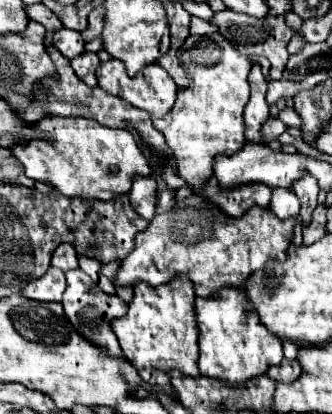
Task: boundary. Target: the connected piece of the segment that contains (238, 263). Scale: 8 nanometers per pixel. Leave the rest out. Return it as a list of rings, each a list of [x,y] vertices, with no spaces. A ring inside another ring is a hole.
[[[191,194],[175,204],[169,214],[155,216],[147,230],[137,234],[135,250],[121,262],[115,284],[135,288],[137,282],[161,286],[171,278],[187,276],[195,284],[197,296],[211,296],[221,288],[241,288],[251,272],[261,270],[267,262],[287,260],[287,248],[293,240],[293,226],[299,218],[279,220],[269,208],[251,208],[245,216],[229,218],[219,208]]]

